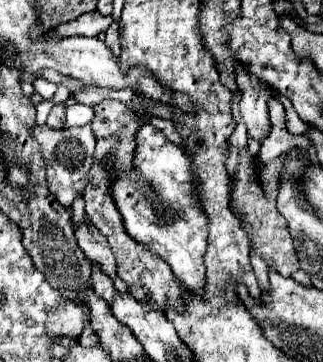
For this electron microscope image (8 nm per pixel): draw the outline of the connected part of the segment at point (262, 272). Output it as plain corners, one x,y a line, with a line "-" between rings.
254,251
250,253
250,257
252,257
252,267
254,267
254,273
256,273
256,277
258,277
260,289
268,291
268,265
262,263
262,259
258,259
258,257
254,255

